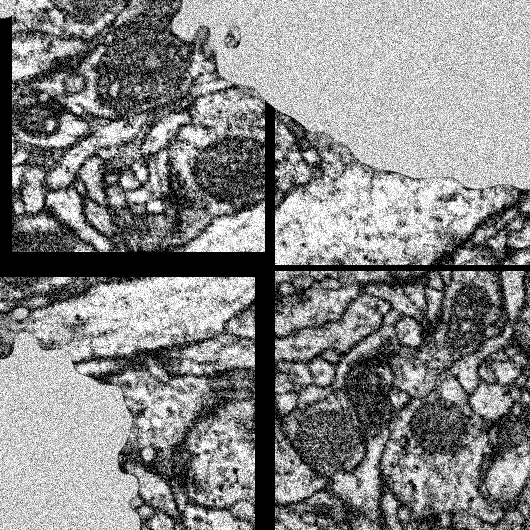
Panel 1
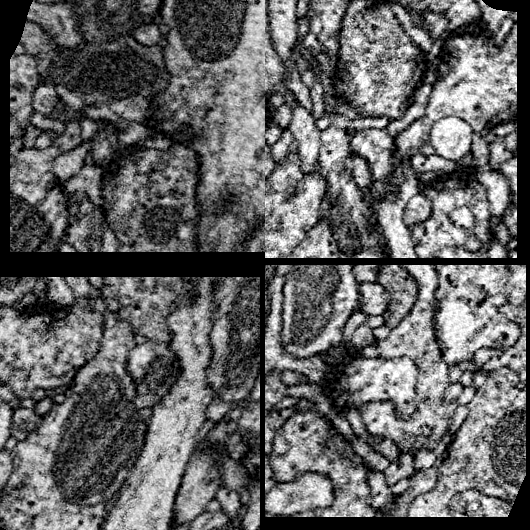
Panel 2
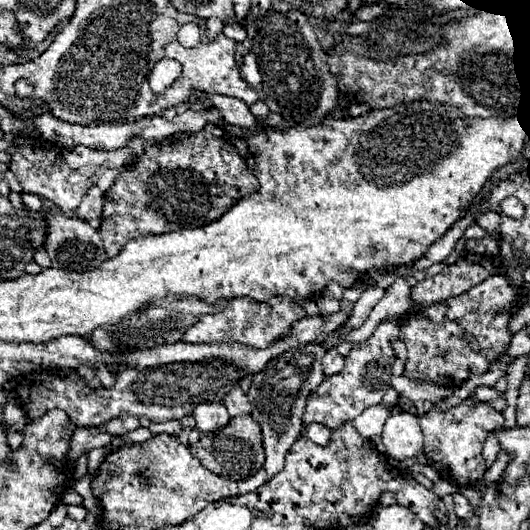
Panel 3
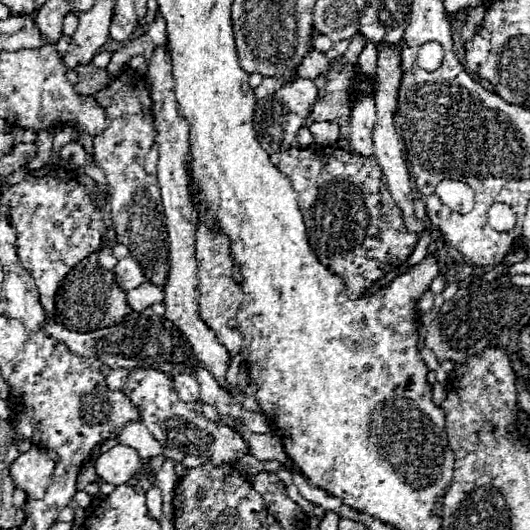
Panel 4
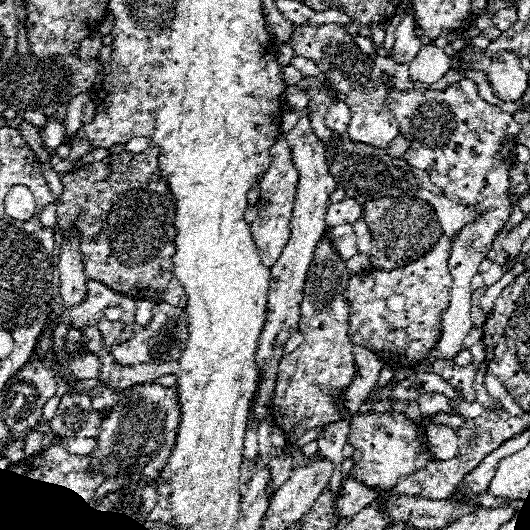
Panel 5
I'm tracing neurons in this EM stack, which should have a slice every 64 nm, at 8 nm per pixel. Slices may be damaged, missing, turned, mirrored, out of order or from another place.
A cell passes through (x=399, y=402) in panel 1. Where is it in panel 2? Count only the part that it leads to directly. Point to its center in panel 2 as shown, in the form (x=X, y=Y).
(x=418, y=210)

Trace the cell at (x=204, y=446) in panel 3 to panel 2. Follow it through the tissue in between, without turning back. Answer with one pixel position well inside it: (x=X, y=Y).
(x=393, y=277)

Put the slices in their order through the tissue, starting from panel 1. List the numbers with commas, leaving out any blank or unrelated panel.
1, 5, 4, 3, 2

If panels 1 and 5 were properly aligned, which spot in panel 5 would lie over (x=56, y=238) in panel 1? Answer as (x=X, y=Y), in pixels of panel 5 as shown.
(x=138, y=420)

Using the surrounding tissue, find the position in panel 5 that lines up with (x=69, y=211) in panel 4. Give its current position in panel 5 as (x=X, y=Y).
(x=391, y=319)

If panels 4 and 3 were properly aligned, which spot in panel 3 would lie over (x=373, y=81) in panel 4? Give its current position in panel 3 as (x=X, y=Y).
(x=44, y=146)

